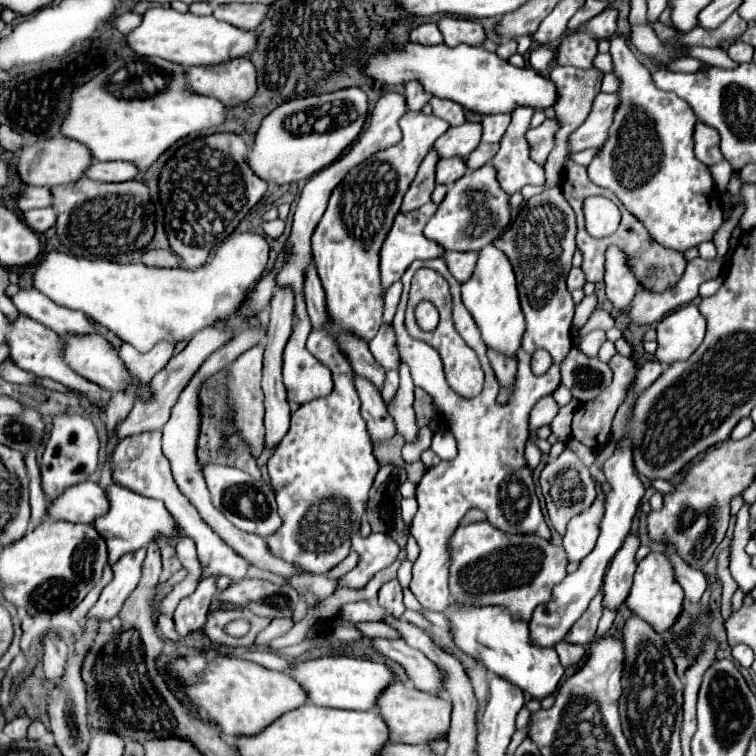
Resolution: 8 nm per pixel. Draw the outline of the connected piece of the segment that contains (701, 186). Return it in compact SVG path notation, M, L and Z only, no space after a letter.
M623 37L611 39L611 57L613 73L621 81L617 89L619 107L609 127L609 139L603 143L603 147L587 167L591 181L613 191L619 197L619 201L627 207L627 211L633 213L645 225L649 235L661 245L683 253L691 247L697 247L703 241L711 241L715 231L723 225L723 205L721 195L715 189L713 177L709 173L709 167L697 161L693 153L693 127L697 123L693 109L677 95L661 91L653 85L649 69L643 63L639 63L639 59L633 55Z

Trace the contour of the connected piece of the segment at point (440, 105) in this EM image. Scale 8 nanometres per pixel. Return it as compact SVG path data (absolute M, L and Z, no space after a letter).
M433 97L429 103L433 107L433 115L449 121L451 125L465 123L465 111L459 103L455 103L451 99L437 99L437 97Z

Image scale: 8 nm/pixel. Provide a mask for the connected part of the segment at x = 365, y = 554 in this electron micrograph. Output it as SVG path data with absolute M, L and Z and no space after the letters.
M371 533L369 537L355 535L351 547L359 555L359 563L353 571L337 579L337 589L363 589L377 571L389 567L399 555L399 545L385 533Z

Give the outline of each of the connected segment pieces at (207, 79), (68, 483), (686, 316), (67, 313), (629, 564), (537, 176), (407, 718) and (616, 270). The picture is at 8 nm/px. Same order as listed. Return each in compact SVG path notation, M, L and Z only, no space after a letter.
M231 59L213 67L189 67L191 91L215 97L227 107L247 103L257 91L257 71L249 59Z
M61 413L53 417L53 429L45 443L45 451L41 455L41 487L51 503L65 491L65 487L73 487L79 481L91 477L97 469L97 453L99 453L99 437L91 419L81 417L77 413Z
M689 303L657 323L657 351L655 359L667 367L675 361L685 361L701 345L707 331L705 317L695 303Z
M37 289L21 291L19 295L13 297L13 303L19 307L19 311L41 325L61 333L61 335L95 335L97 329L89 321L89 317L81 311L65 309L57 303L53 303L47 295L43 295Z
M627 535L623 547L613 557L611 565L605 571L603 579L603 607L611 611L619 611L625 599L629 597L635 573L635 551L639 547L637 535Z
M517 107L511 113L511 123L501 139L501 149L491 159L497 181L507 195L517 193L525 185L543 185L545 171L535 161L529 159L529 145L525 133L529 129L529 121L533 117L533 109Z
M397 681L379 697L379 709L385 723L391 729L393 743L423 743L425 745L425 743L447 737L449 723L451 723L451 703L439 695L423 693L415 687L409 687Z
M611 245L605 253L605 293L609 301L615 305L615 309L623 311L631 303L639 283L629 267L627 255L617 249L617 245Z

